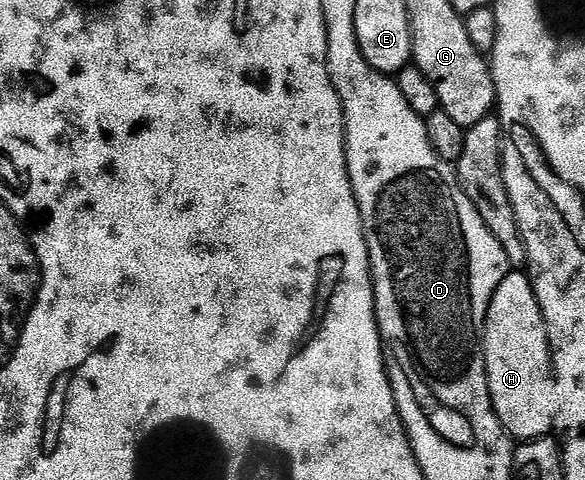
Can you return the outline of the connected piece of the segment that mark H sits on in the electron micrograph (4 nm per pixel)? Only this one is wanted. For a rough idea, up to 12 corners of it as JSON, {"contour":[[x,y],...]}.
{"contour":[[526,273],[481,322],[491,408],[515,440],[555,417],[547,329]]}

